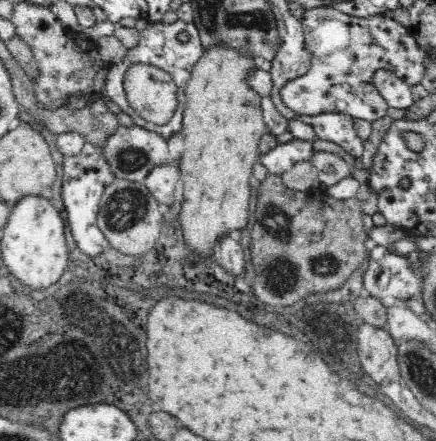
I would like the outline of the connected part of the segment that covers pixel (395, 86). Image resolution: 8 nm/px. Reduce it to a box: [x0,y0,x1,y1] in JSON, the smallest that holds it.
[372,69,413,111]

